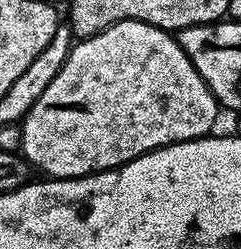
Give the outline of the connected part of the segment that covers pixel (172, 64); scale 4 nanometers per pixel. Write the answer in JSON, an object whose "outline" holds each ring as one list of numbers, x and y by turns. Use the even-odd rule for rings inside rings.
{"outline":[[122,20,101,30,95,36,90,36,88,40,78,41,72,47,71,53,67,55,65,66,61,66,57,78,53,78,53,82,49,82,49,86,45,86,45,94,41,94,41,98,37,98,37,102,33,102,33,106,21,121,23,129,21,155,32,169,40,168,43,171,40,173,44,177,57,180,75,180,78,176,92,176,95,172,108,172,111,168,119,168,125,162,129,162,141,154,164,148,170,144,186,140,199,140,202,136,210,136,214,129,211,127,214,126,219,112,221,113,219,101,209,90,209,86,201,78,201,74,197,74,193,62,187,57,185,50,181,50,178,39,172,33,140,20]]}

